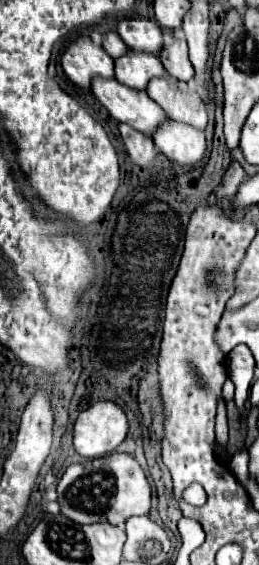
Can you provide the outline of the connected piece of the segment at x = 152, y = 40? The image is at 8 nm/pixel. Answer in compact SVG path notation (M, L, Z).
M123 19L117 23L117 33L125 41L125 45L139 53L161 55L163 35L155 21L149 19Z

